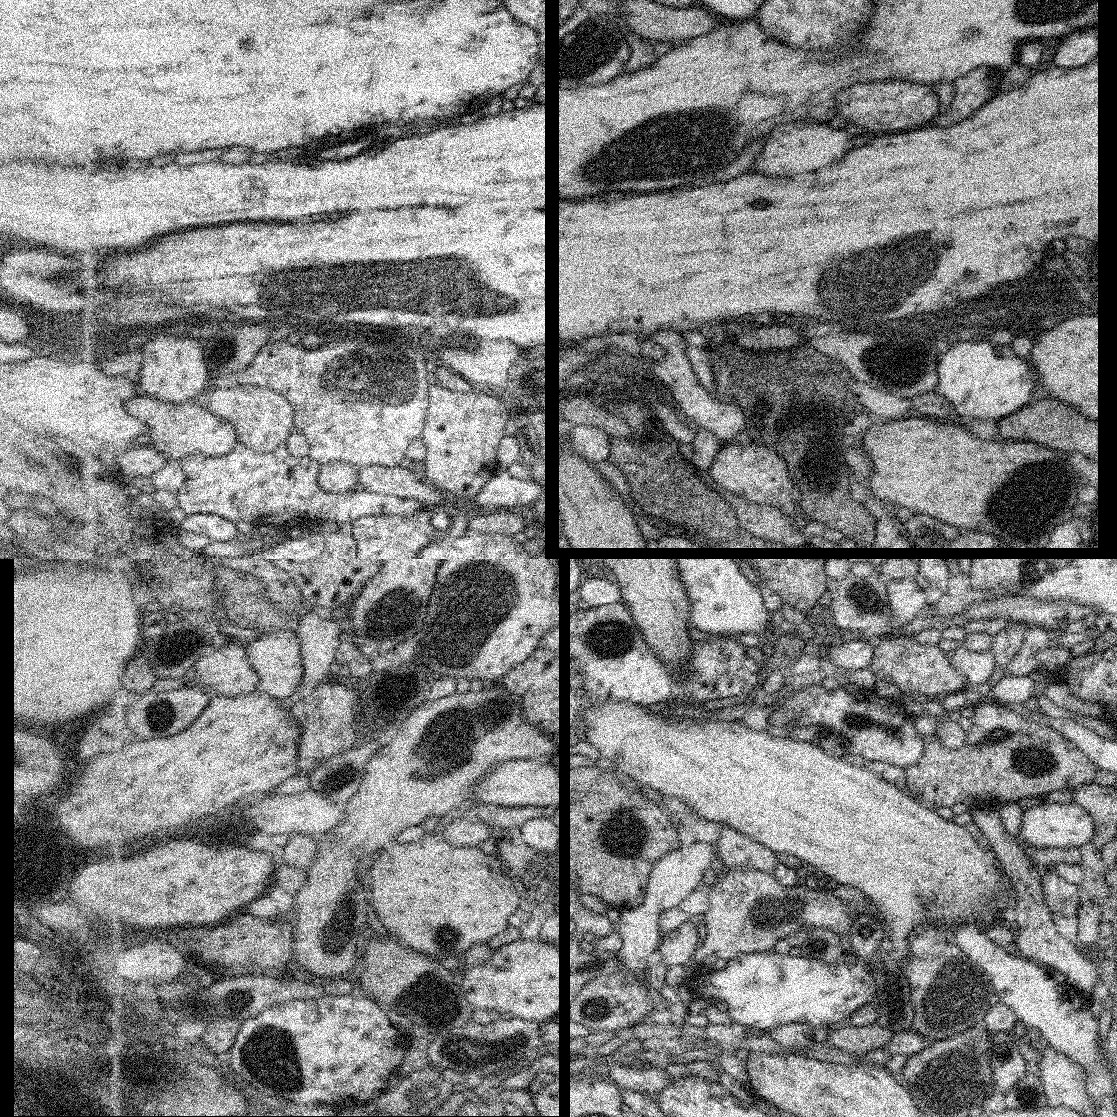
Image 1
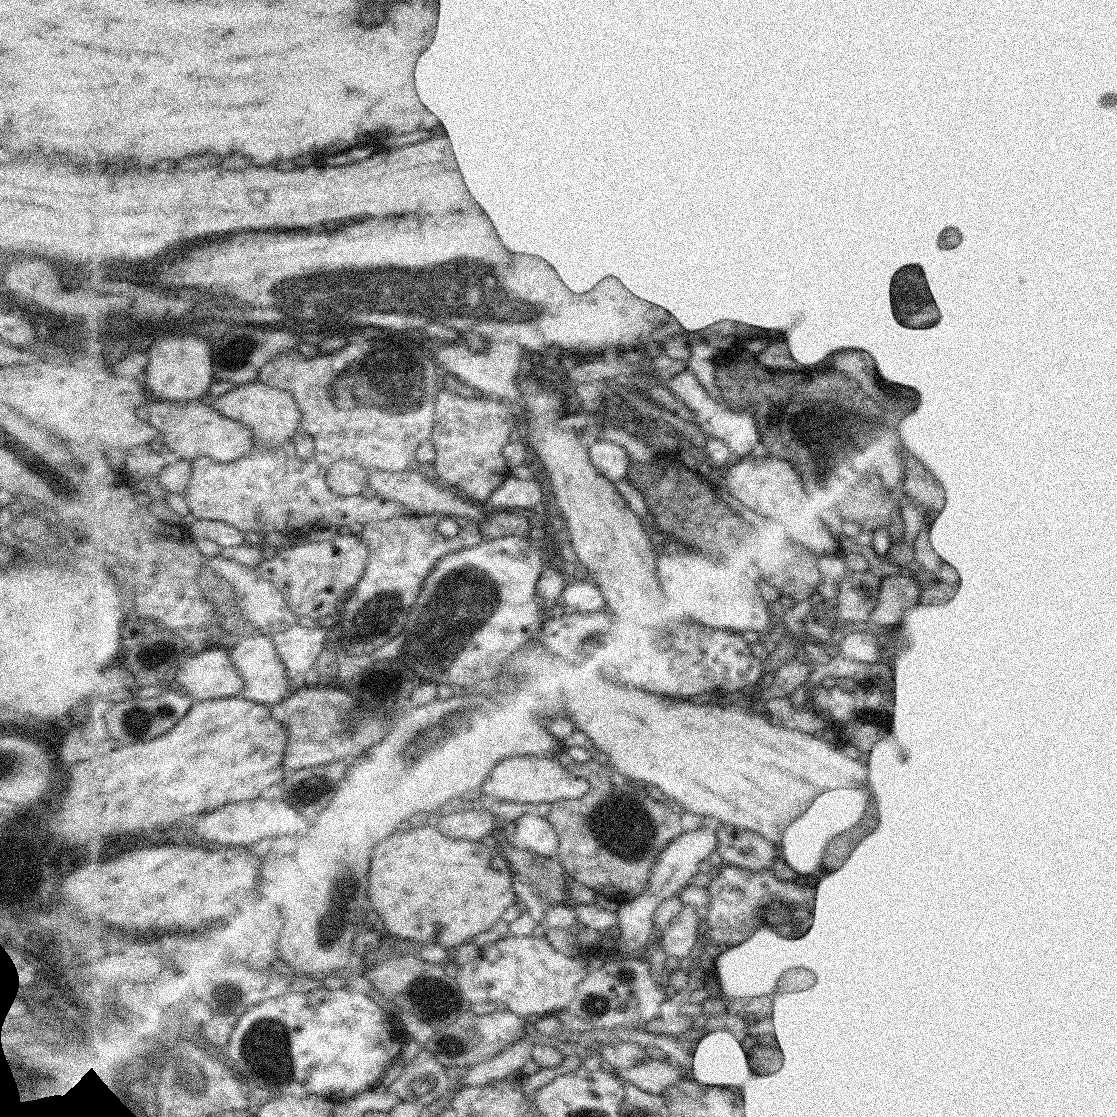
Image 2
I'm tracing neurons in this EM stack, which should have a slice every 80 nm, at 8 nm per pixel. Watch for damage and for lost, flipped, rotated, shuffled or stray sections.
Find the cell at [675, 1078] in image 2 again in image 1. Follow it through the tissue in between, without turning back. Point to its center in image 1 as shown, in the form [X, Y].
[644, 1081]

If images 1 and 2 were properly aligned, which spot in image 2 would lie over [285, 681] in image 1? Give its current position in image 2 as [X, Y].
[263, 689]

